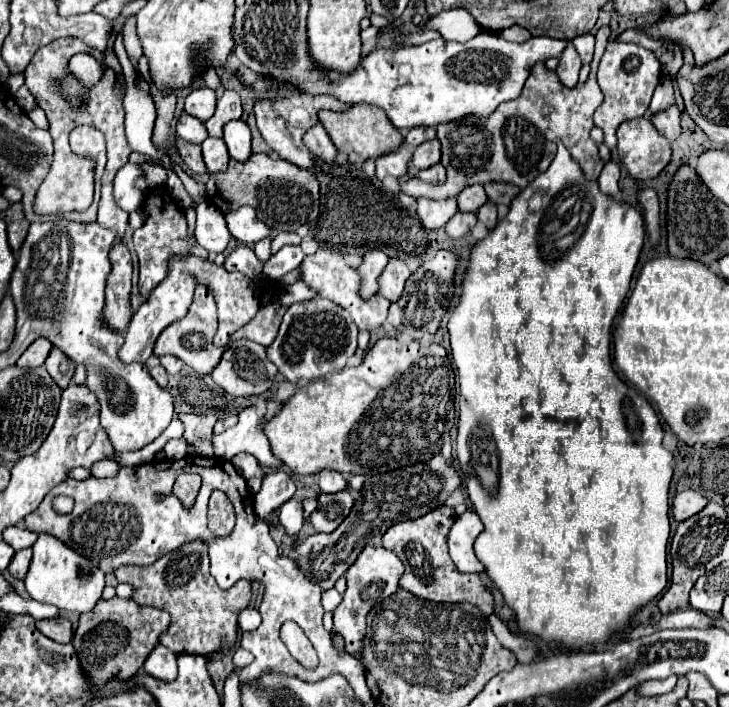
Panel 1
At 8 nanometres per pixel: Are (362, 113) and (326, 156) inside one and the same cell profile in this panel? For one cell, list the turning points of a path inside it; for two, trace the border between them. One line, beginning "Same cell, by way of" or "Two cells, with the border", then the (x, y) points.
Two cells, with the border (319, 123), (323, 125), (323, 128), (327, 131), (327, 134), (331, 137), (333, 144), (336, 146), (336, 151)

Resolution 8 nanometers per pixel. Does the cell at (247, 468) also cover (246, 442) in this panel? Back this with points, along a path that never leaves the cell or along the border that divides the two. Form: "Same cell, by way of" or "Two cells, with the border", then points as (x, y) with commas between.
Two cells, with the border (231, 461), (231, 458), (233, 458), (233, 456), (236, 456), (241, 452), (246, 452), (252, 454), (260, 462), (260, 464)

